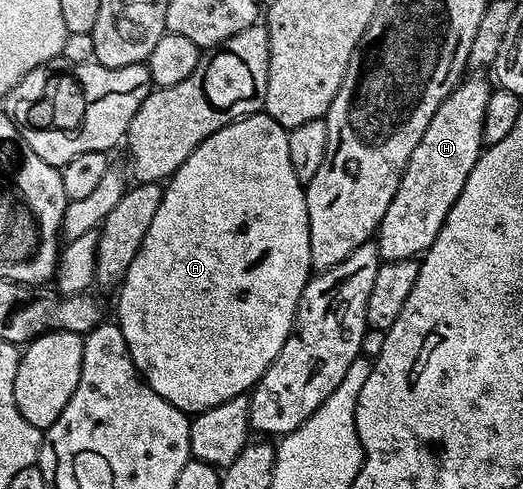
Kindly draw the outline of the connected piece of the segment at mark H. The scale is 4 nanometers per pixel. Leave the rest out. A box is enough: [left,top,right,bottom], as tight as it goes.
[375,73,491,260]

